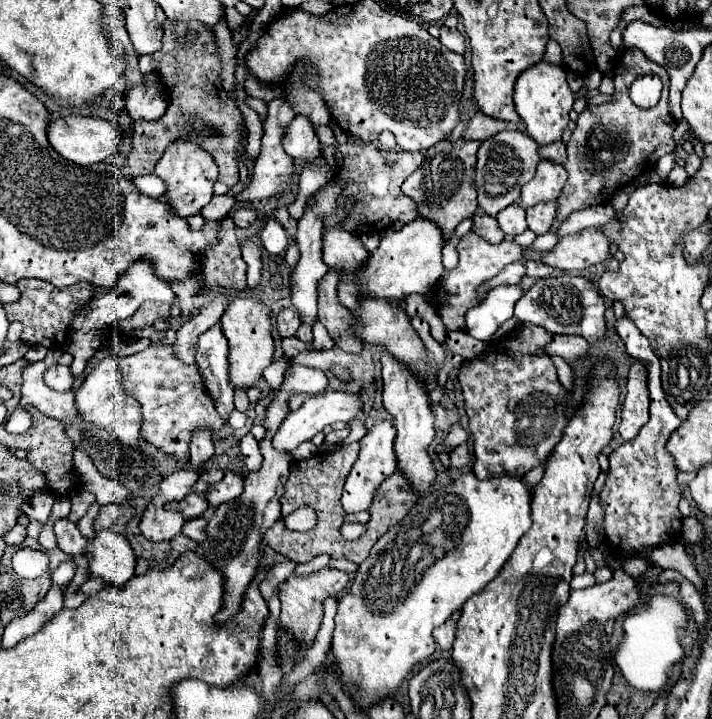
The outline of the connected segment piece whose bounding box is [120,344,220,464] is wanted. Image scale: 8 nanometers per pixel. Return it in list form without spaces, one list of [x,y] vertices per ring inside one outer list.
[[[148,344],[142,352],[120,360],[124,392],[134,396],[142,406],[142,438],[154,444],[160,452],[172,456],[180,464],[190,460],[190,440],[198,428],[220,428],[220,416],[212,398],[202,384],[202,374],[196,364],[184,364],[172,344]]]

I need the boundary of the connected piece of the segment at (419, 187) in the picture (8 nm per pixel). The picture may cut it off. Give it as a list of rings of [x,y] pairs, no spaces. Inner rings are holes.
[[[438,142],[424,154],[422,166],[406,178],[402,184],[402,190],[406,196],[418,202],[418,212],[422,218],[430,218],[444,230],[446,238],[452,236],[454,228],[474,214],[478,208],[476,200],[476,188],[474,188],[474,172],[476,172],[476,152],[480,148],[480,142]],[[446,146],[446,148],[442,148]]]

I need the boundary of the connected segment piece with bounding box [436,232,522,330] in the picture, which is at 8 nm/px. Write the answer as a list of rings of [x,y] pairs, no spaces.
[[[468,232],[460,246],[458,246],[458,266],[452,270],[444,270],[444,274],[438,280],[438,294],[436,300],[440,304],[438,316],[442,318],[446,330],[464,330],[466,328],[466,312],[482,302],[478,288],[492,280],[496,274],[500,274],[510,262],[516,262],[522,258],[522,246],[514,240],[504,240],[500,244],[490,244],[488,240],[482,240],[476,232]]]

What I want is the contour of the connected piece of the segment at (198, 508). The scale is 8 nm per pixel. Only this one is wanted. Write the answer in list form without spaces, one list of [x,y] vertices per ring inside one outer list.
[[[188,494],[182,502],[170,502],[166,504],[168,510],[174,510],[174,512],[182,512],[182,516],[186,520],[192,520],[192,518],[200,518],[204,514],[204,510],[208,508],[208,500],[206,500],[206,494]]]

